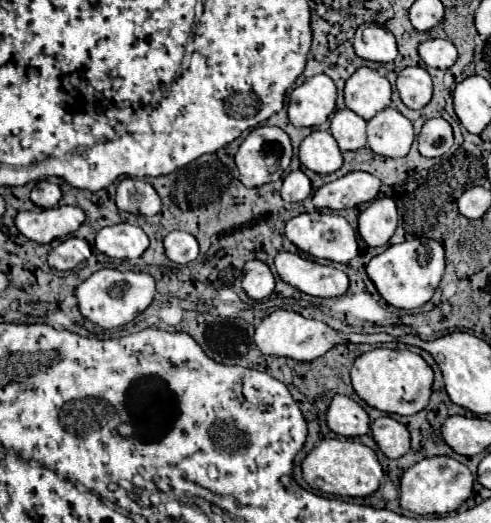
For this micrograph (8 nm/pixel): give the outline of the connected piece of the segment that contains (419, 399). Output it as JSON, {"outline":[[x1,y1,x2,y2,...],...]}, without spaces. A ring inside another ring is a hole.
{"outline":[[375,348,361,354,351,366,351,384,357,396,371,408,387,414,409,416,421,412,431,396,433,370,427,362,407,348]]}

